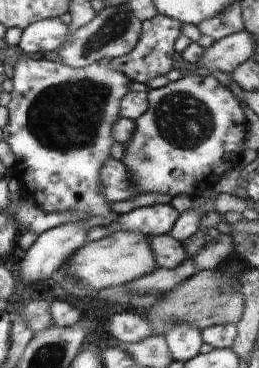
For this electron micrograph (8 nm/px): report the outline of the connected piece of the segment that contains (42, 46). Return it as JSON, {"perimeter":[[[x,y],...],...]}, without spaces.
{"perimeter":[[[58,18],[45,19],[24,28],[17,46],[27,54],[47,54],[64,42],[68,26]]]}

